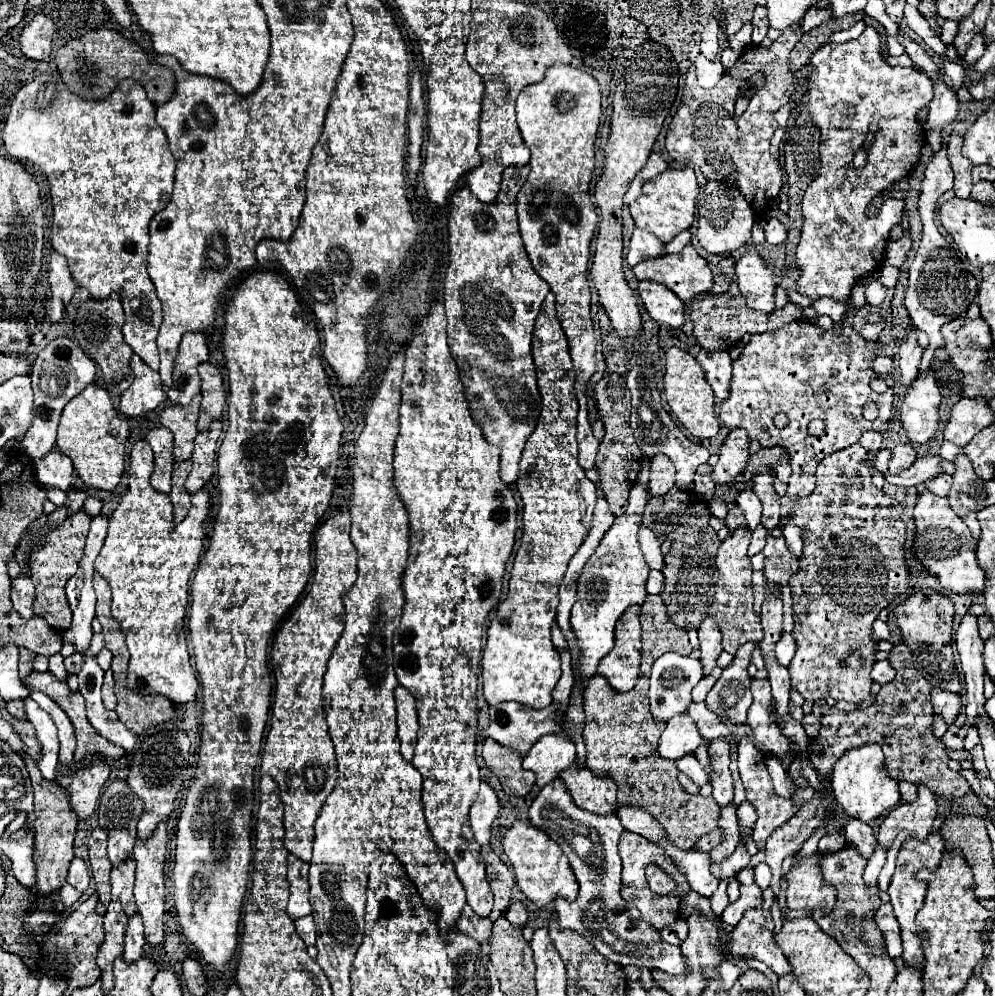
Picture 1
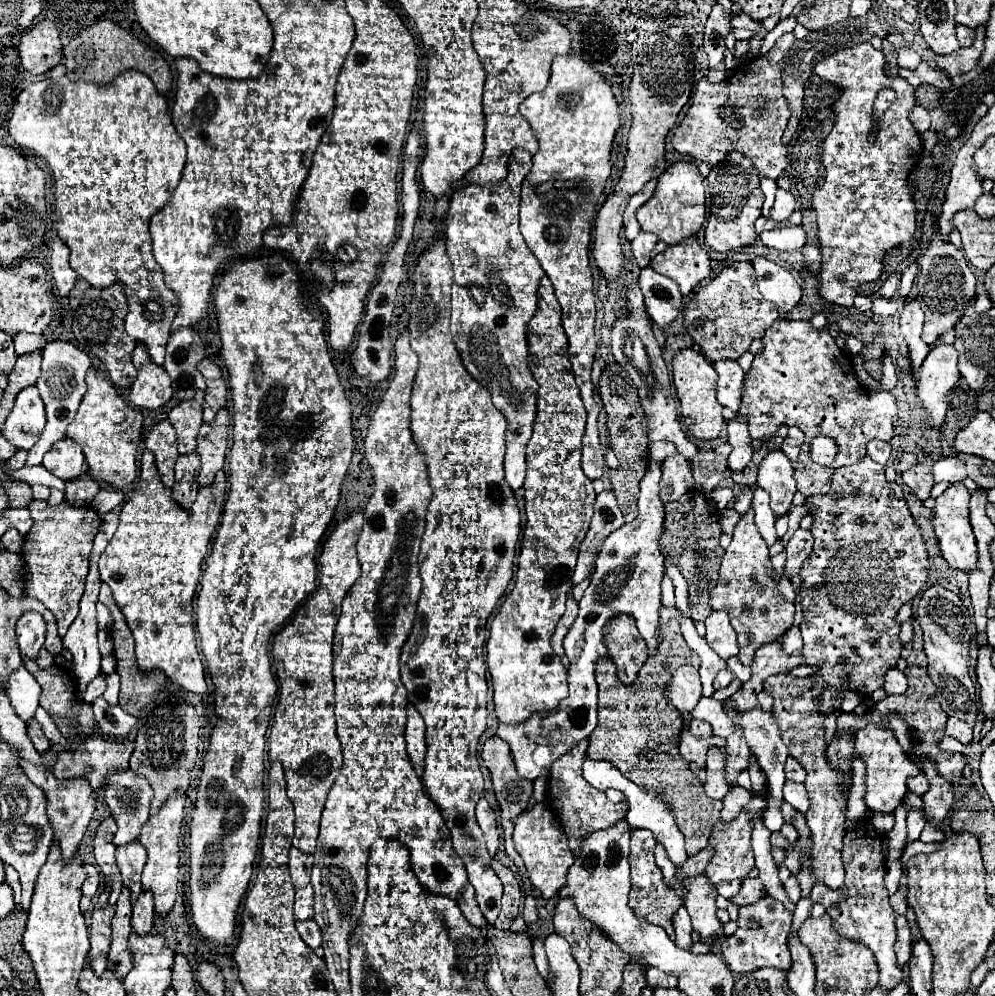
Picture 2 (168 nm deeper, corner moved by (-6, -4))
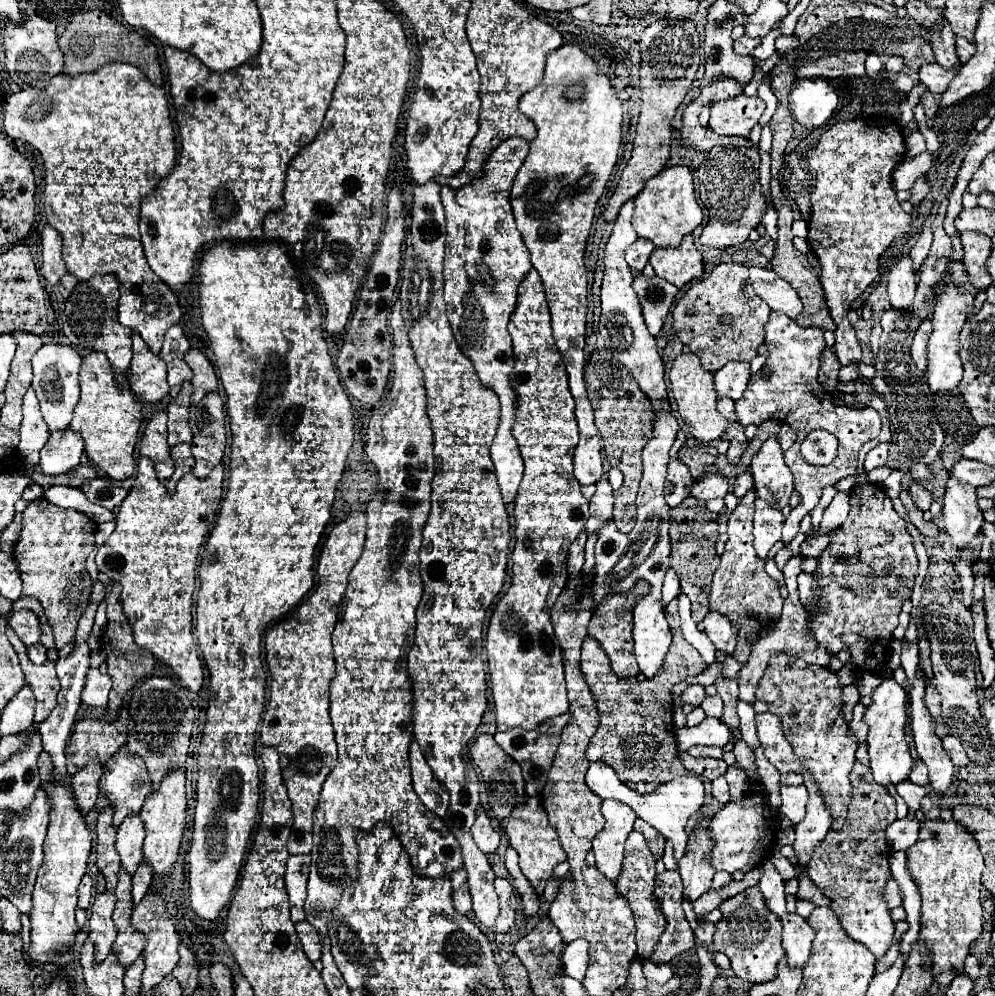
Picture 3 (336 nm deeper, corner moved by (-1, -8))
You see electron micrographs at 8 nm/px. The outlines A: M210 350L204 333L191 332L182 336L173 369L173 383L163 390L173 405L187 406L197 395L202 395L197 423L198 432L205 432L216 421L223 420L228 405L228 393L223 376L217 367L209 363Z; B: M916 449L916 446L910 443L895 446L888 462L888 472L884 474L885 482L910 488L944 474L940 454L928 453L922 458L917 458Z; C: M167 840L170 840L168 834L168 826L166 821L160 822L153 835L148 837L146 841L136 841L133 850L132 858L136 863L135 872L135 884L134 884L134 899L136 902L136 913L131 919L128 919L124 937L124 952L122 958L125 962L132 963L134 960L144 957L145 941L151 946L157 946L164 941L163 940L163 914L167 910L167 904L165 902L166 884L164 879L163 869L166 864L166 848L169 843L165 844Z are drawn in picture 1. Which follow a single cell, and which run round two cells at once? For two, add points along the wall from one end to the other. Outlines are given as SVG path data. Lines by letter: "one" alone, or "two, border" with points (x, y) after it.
A: two, border (207, 361), (204, 361), (197, 368), (201, 380), (201, 394)
B: two, border (916, 457), (908, 467), (896, 473), (888, 472)
C: two, border (137, 913), (141, 919), (143, 936), (146, 940)

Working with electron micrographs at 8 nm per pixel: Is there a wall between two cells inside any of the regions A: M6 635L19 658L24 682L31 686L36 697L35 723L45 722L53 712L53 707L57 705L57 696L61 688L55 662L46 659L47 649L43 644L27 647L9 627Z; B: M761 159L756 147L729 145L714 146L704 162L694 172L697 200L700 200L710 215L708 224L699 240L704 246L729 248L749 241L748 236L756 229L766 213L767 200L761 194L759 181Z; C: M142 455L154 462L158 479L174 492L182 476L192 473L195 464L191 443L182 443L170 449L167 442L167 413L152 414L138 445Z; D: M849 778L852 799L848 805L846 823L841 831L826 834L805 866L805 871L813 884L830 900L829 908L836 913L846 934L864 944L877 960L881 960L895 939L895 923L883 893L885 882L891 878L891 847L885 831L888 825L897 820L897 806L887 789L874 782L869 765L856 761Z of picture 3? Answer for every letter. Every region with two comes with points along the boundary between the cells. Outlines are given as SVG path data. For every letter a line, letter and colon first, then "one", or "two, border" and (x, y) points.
A: two, border (27, 647), (27, 657), (34, 663), (39, 665), (46, 659)
B: one
C: two, border (171, 449), (169, 456), (173, 461), (174, 468), (165, 485)
D: one

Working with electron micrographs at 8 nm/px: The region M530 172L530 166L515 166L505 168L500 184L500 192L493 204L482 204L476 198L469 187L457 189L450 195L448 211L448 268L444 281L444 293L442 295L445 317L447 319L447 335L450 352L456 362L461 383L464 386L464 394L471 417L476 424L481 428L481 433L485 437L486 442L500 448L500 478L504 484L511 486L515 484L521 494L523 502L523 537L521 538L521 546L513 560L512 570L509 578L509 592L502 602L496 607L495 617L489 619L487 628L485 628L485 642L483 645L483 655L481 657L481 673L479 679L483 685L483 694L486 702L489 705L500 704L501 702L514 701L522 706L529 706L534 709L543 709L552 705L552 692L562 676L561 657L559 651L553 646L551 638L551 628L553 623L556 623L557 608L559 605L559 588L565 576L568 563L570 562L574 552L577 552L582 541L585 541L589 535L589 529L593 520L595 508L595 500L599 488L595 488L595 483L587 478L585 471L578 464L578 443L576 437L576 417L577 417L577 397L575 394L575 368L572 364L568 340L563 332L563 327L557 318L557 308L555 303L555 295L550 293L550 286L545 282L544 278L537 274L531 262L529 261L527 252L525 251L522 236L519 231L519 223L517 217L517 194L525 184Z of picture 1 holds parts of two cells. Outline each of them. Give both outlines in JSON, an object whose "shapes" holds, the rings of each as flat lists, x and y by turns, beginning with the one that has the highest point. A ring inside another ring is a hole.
{"shapes":[[[515,166,505,168,500,184,500,192,493,204,482,204,478,198,476,198,469,187,457,189,450,195,448,211,448,268,444,281,444,293,442,295,445,317,447,319,447,335,448,345,450,352,456,362,461,383,464,386,464,394,466,396,467,403,469,404,469,411,471,417,476,424,481,428,481,433,485,437,486,442,493,444,500,448,500,478,504,484,511,486,516,483,520,474,519,462,521,460,523,449,525,449,525,443,535,428,541,417,541,393,539,393,539,387,537,384,537,375,535,370,535,364,532,357,532,334,534,331,535,320,541,310,541,304,550,294,550,286,545,282,544,278,537,274,534,270,531,262,529,261,527,252,525,251,522,236,519,231,519,223,517,217,517,194,519,190,525,184,530,172,530,166]],[[548,294,535,320,532,334,532,357,535,364,537,384,541,393,541,417,537,428,527,439,519,462,520,474,515,488,523,502,523,537,521,546,513,560,509,578,509,592,496,607,495,617,489,619,485,628,485,642,481,657,479,679,483,694,489,705,514,701,522,706,543,709,552,705,552,692,562,676,561,657,553,646,551,628,556,623,559,605,559,588,565,576,568,563,577,552,582,541,589,535,593,520,595,500,599,488,587,478,578,464,578,443,576,437,577,397,575,394,575,368,572,364,568,340,557,318,555,295]]]}

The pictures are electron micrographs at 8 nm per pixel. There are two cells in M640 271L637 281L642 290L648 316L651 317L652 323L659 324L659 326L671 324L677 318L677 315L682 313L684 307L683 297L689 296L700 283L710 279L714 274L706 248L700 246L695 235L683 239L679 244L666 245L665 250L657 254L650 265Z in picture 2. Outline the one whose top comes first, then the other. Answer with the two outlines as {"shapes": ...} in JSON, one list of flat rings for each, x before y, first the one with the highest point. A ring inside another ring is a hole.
{"shapes":[[[695,235,683,239,679,244,666,245,665,250,657,254,657,257,652,259,650,265,657,274,674,280,685,297,689,296,700,283,710,279,714,274,706,248,700,246]],[[651,265,640,270,638,285,642,290,645,307,652,323,671,324,682,313,684,300,674,280,657,274]]]}

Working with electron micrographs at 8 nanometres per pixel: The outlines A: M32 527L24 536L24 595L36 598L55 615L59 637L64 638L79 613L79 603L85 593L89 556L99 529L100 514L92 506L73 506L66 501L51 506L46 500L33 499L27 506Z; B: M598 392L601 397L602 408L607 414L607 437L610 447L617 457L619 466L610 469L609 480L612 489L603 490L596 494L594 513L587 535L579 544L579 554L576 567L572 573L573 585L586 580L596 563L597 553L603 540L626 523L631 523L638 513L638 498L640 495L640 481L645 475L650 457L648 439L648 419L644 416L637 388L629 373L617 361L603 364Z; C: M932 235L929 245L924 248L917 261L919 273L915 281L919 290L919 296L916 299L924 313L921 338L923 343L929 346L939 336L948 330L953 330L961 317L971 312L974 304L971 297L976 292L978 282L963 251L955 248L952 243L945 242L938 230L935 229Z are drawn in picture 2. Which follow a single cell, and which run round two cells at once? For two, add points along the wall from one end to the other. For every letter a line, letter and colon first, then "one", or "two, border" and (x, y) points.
A: one
B: two, border (612, 488), (618, 511), (625, 523)
C: one

